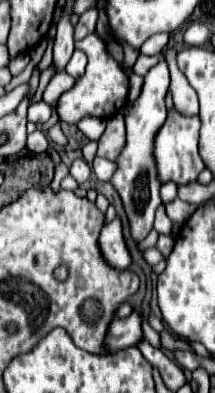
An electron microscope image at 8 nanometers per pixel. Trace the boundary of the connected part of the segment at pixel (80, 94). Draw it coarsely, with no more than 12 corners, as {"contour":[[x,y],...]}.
{"contour":[[97,33],[77,41],[85,75],[57,101],[59,119],[113,117],[129,77]]}

